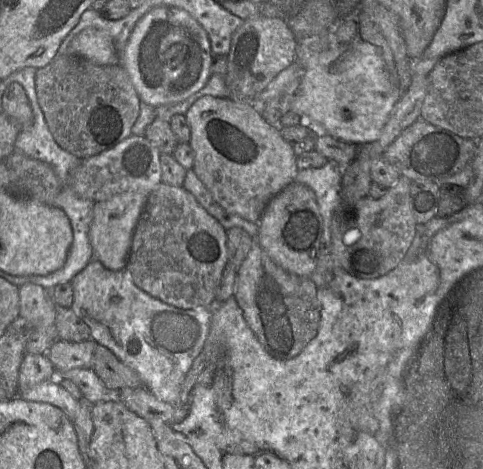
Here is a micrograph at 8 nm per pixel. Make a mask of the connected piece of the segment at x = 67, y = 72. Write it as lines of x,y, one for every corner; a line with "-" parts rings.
61,55
56,56
48,65
38,68
35,77
35,86
38,103
43,111
45,121
48,125
55,142
64,150
80,159
85,159
97,155
107,149
110,149
132,135
132,127
140,114
141,100
132,84
127,71
120,65
98,65
80,56

